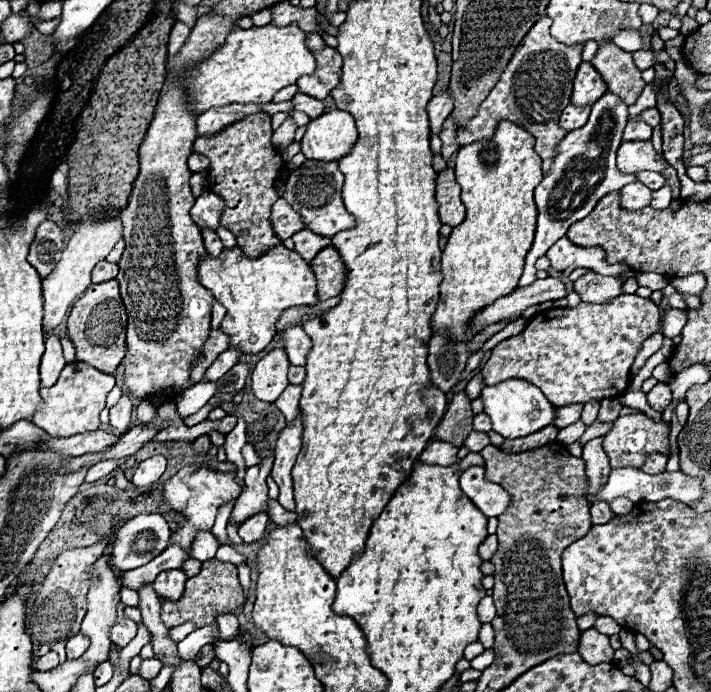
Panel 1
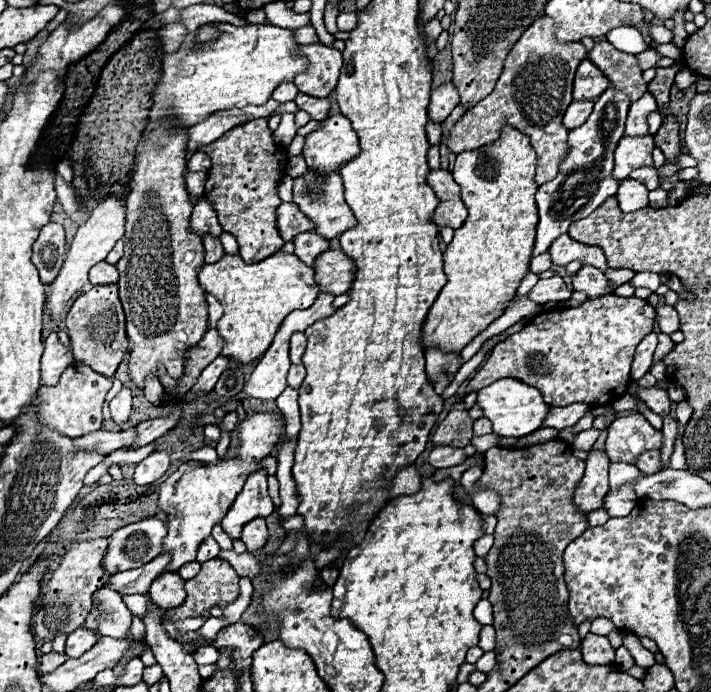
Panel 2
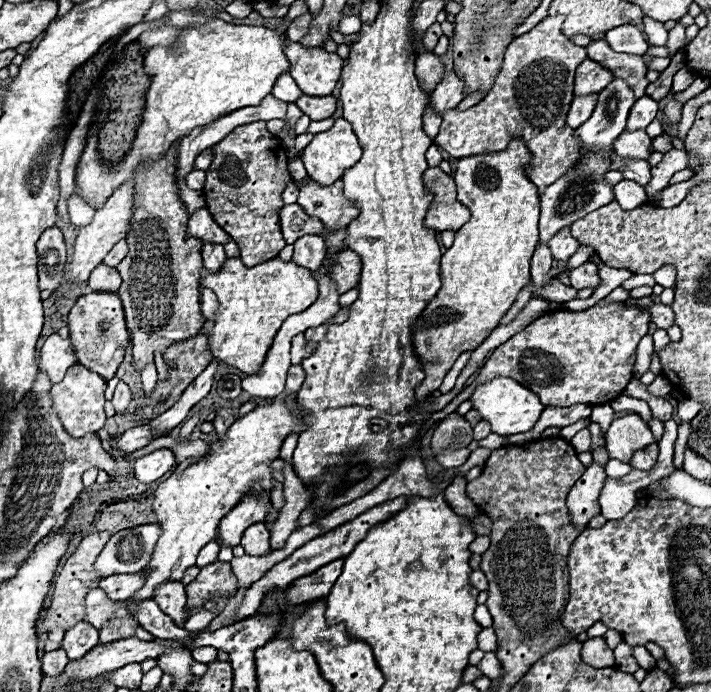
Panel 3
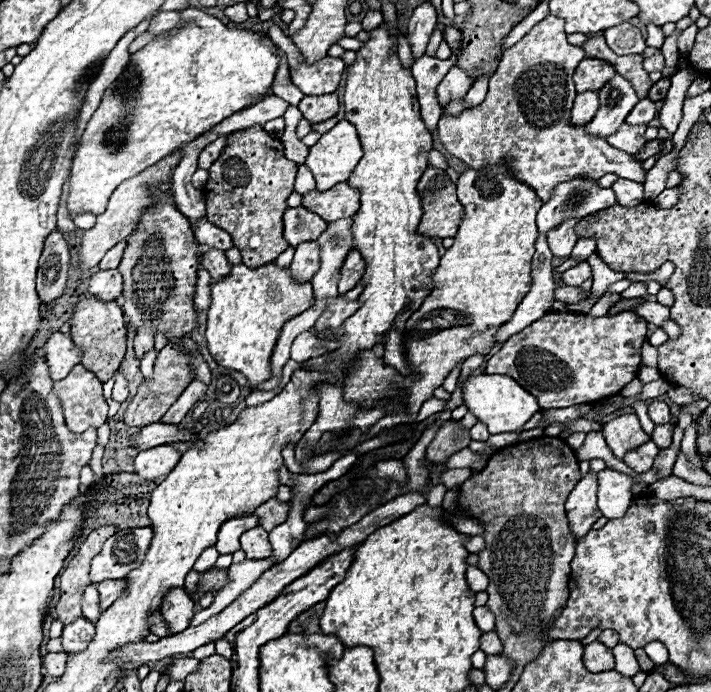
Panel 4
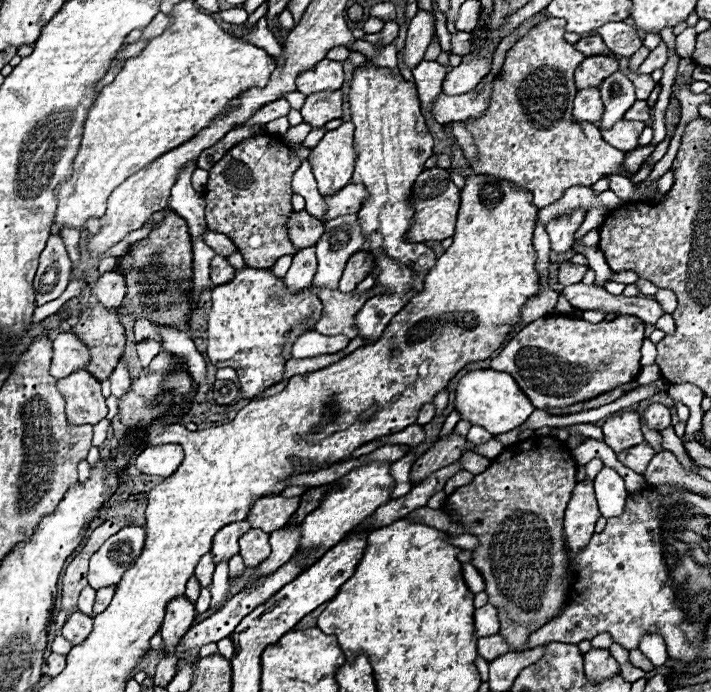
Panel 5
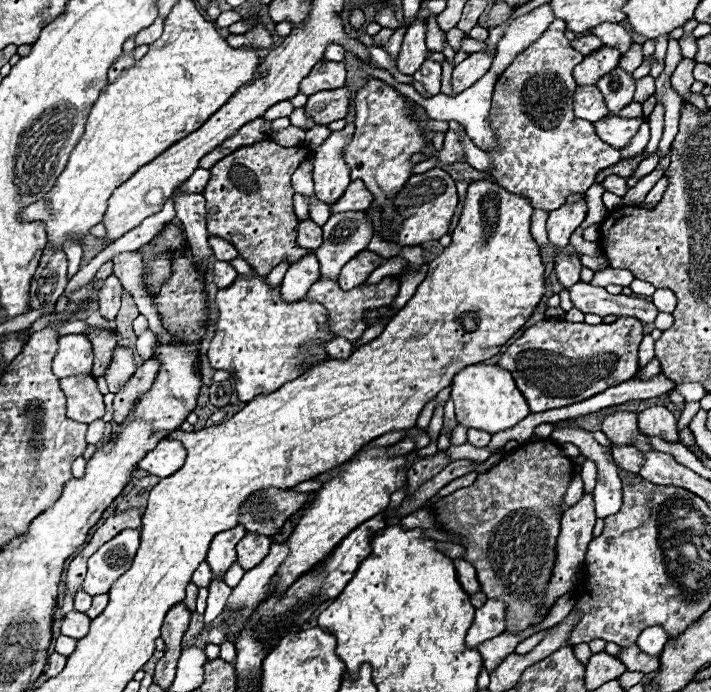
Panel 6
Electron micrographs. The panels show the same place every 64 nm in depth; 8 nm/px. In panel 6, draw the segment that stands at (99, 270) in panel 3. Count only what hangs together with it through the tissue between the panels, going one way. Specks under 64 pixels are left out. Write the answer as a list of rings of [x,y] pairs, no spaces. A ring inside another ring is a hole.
[[[110,274],[104,282],[102,282],[102,288],[98,290],[98,306],[100,306],[100,314],[102,318],[106,320],[114,320],[116,314],[118,314],[118,308],[120,308],[120,296],[122,296],[122,284],[120,280]]]

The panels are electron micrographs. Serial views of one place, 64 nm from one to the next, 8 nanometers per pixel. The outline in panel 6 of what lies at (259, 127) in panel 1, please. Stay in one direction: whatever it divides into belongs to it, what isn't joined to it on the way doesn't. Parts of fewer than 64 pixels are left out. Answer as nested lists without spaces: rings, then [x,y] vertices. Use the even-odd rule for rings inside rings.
[[[266,138],[234,150],[210,168],[210,180],[204,188],[208,232],[234,244],[238,254],[254,272],[260,272],[260,276],[266,276],[284,260],[292,264],[308,252],[296,244],[296,216],[292,210],[294,190],[290,186],[290,176],[300,162],[308,158],[308,152],[304,144],[284,148]]]

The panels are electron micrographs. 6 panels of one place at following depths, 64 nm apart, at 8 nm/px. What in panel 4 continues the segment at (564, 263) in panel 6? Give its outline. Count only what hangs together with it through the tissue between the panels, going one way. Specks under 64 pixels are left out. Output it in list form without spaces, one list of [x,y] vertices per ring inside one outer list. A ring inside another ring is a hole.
[[[580,262],[580,264],[572,266],[570,270],[566,270],[562,274],[562,278],[564,278],[564,284],[568,284],[568,286],[582,286],[582,282],[592,280],[592,268],[588,262]]]

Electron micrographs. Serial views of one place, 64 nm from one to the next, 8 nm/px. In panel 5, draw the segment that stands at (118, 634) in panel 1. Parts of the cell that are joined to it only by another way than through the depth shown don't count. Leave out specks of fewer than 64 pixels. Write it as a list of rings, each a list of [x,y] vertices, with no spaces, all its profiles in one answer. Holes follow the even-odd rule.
[[[86,586],[86,588],[82,590],[80,598],[78,598],[78,610],[80,610],[80,612],[84,612],[86,616],[94,616],[94,612],[92,612],[94,596],[96,596],[96,590],[94,590],[94,588],[90,588],[90,586]]]

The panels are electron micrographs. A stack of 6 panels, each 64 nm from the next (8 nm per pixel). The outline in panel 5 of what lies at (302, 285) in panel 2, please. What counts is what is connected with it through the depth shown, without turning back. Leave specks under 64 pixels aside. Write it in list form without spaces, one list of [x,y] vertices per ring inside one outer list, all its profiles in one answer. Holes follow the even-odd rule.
[[[242,268],[228,284],[220,284],[212,290],[212,308],[208,312],[208,356],[218,368],[234,368],[240,376],[240,390],[244,398],[254,398],[266,388],[278,384],[284,374],[284,362],[280,360],[284,336],[292,324],[308,320],[306,330],[314,330],[320,318],[322,302],[306,288],[292,294],[284,278],[272,274],[270,268]]]

